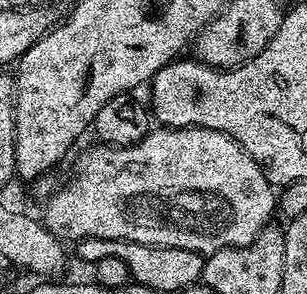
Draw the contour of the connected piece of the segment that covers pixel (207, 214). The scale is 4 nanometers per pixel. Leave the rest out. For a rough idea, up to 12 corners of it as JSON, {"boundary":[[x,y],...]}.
{"boundary":[[225,133],[101,143],[45,205],[62,242],[210,255],[274,220]]}

